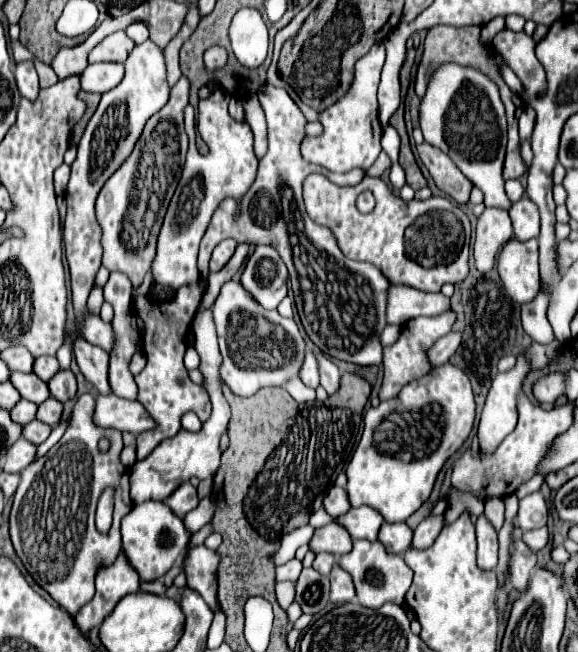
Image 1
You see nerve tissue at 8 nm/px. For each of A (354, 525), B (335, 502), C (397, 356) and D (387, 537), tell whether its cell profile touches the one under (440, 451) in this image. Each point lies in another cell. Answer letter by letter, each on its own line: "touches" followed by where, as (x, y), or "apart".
A: touches (371, 507)
B: touches (347, 497)
C: touches (406, 384)
D: touches (395, 521)

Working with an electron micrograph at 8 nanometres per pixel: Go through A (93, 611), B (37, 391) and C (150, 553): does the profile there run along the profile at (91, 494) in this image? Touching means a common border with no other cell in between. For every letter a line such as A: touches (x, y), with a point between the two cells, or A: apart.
A: touches (94, 582)
B: apart
C: touches (120, 536)

